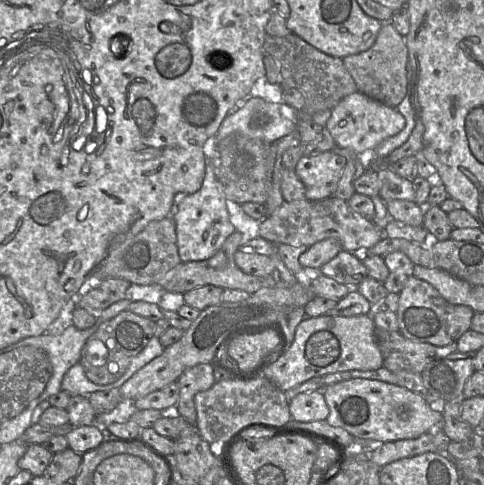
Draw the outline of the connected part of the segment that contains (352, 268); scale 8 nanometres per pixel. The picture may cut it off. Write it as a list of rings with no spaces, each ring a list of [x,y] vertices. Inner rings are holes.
[[[343,249],[332,260],[321,266],[319,270],[323,275],[351,287],[357,287],[368,277],[360,254]]]

